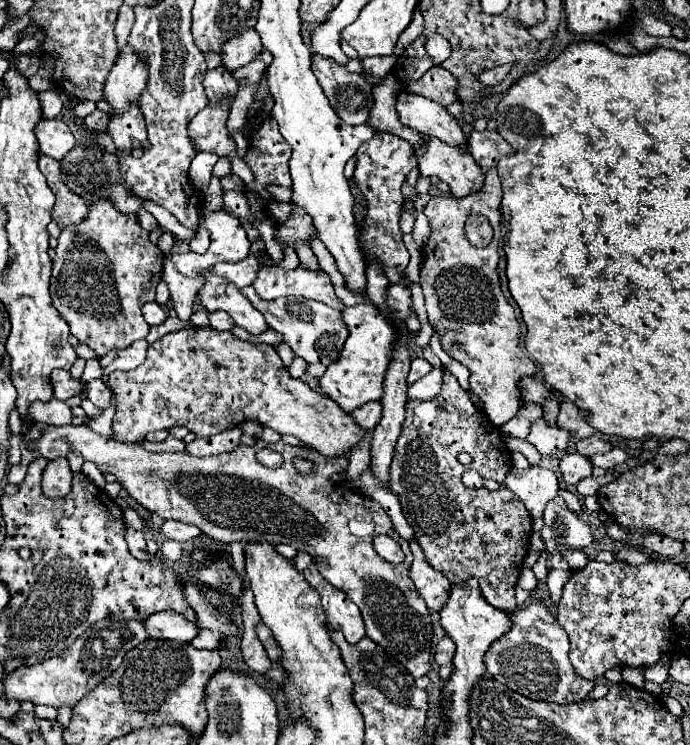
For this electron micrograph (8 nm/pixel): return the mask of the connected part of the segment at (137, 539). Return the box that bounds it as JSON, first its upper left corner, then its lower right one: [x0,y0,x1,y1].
[125,527,153,561]

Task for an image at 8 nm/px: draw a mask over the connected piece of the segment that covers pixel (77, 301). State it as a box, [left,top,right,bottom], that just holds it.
[51,199,165,357]

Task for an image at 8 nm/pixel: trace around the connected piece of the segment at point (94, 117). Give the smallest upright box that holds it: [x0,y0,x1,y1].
[83,109,109,131]

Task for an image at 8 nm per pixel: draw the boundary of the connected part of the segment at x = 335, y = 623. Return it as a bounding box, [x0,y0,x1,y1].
[303,561,365,643]

